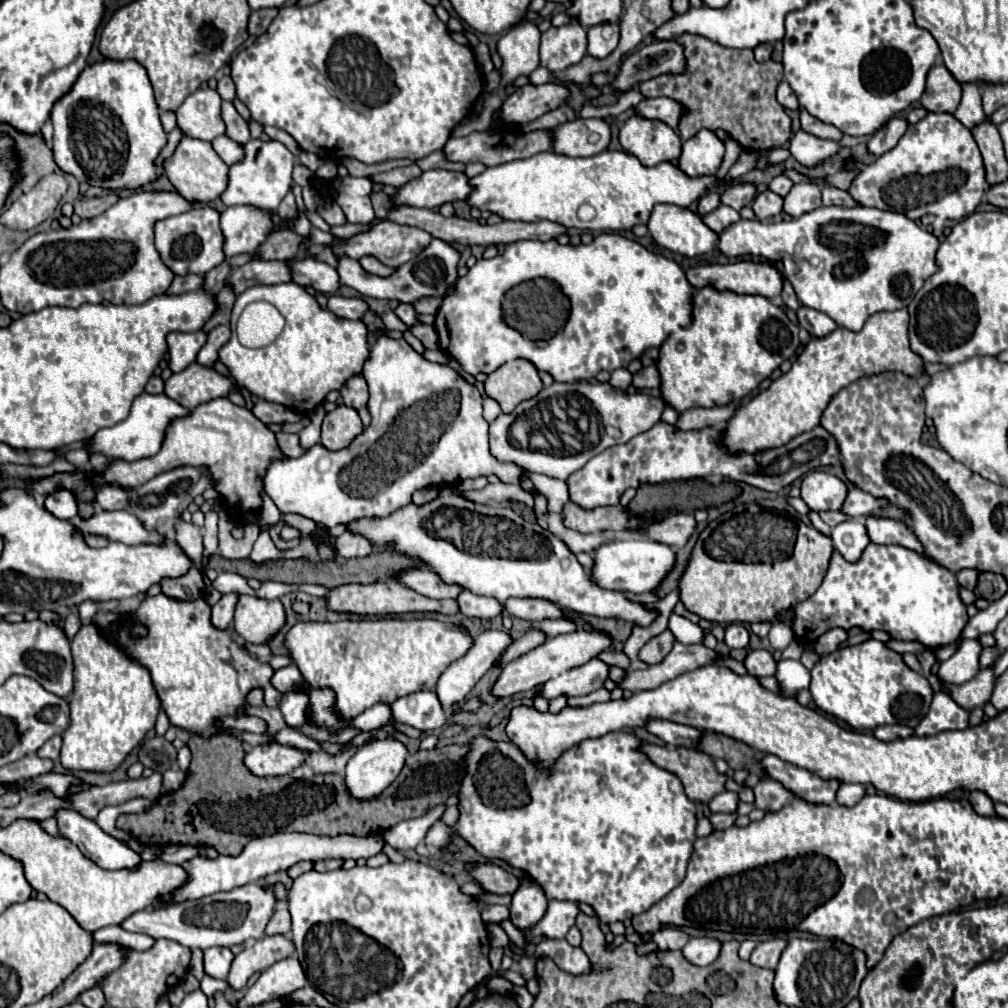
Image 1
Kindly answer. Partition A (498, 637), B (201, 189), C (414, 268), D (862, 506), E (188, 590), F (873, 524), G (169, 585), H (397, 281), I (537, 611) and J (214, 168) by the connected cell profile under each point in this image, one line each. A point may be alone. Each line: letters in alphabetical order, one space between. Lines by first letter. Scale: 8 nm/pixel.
A
B J
C H
D
E G
F
I

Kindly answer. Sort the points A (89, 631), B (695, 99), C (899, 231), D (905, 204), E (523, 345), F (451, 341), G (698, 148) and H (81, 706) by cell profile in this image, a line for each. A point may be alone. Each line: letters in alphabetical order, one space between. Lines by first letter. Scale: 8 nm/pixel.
A H
B
C
D
E F
G

